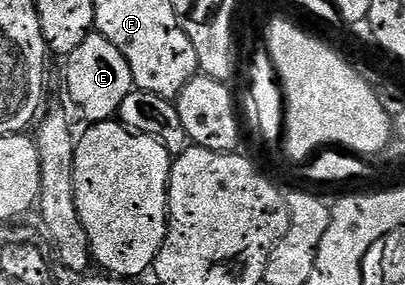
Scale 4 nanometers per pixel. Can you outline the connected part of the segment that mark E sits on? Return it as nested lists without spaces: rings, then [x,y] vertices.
[[[91,34],[72,50],[70,56],[65,57],[66,64],[66,92],[70,100],[87,116],[87,121],[101,122],[117,117],[124,98],[135,90],[132,70],[128,70],[128,62],[108,38]]]

